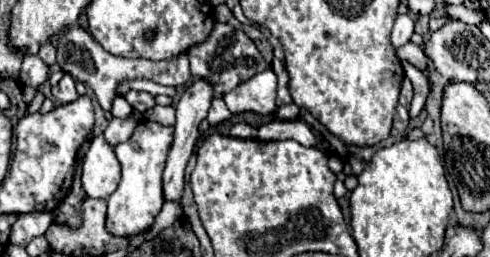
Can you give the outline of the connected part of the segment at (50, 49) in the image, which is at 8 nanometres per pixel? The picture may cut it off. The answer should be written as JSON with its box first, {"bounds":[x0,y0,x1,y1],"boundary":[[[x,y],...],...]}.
{"bounds":[37,41,55,67],"boundary":[[[51,41],[43,43],[43,45],[39,47],[39,53],[37,53],[37,57],[41,57],[41,59],[45,61],[45,65],[53,67],[53,65],[55,65],[55,45],[53,45]]]}

